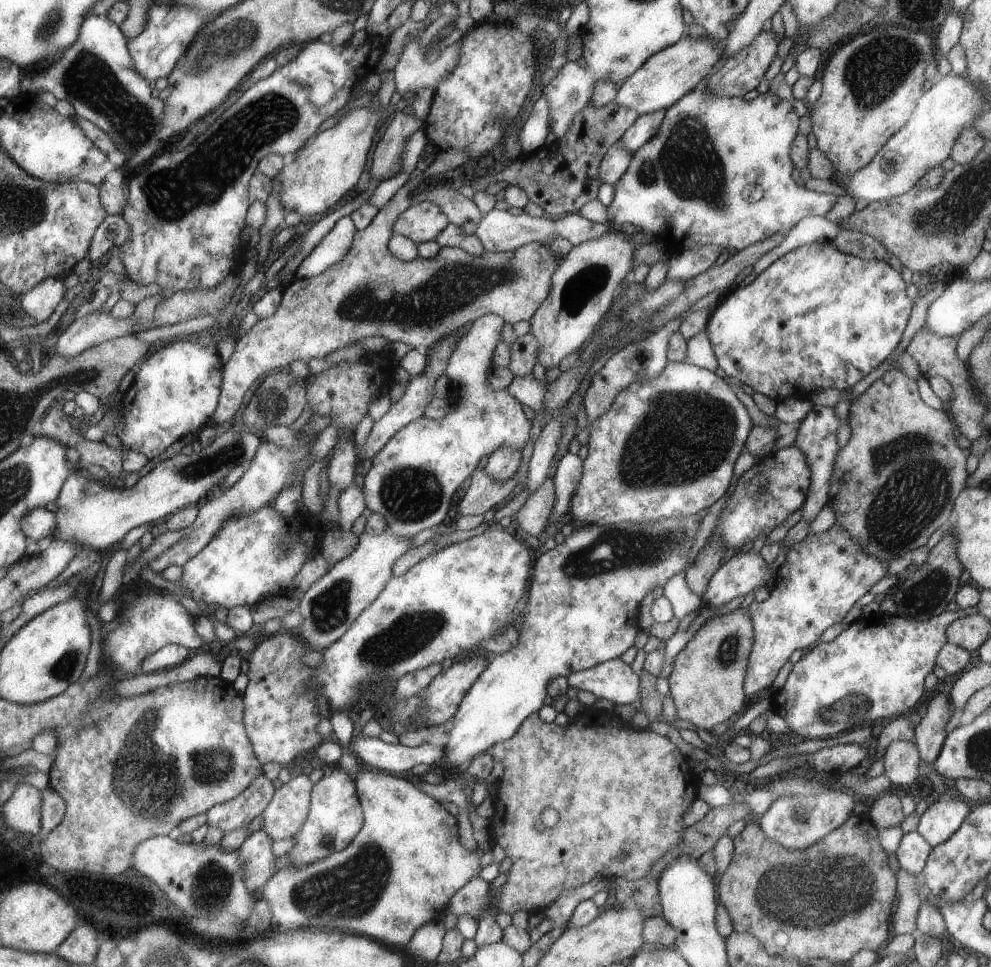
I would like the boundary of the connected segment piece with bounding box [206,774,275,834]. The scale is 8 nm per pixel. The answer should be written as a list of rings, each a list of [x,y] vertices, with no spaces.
[[[260,774],[244,793],[229,802],[214,806],[206,813],[206,824],[220,828],[224,834],[246,827],[263,814],[275,797],[275,789],[270,779]]]

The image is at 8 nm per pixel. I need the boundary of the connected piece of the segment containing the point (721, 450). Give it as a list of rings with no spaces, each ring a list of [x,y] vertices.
[[[669,361],[656,378],[644,378],[644,380],[638,378],[636,382],[632,382],[620,390],[608,410],[602,416],[598,416],[596,420],[588,423],[588,456],[583,461],[582,478],[580,478],[580,484],[578,484],[578,488],[570,500],[570,512],[568,514],[575,518],[574,520],[582,527],[590,525],[610,526],[610,524],[620,524],[620,522],[656,522],[662,518],[684,518],[684,516],[692,516],[692,514],[698,515],[700,511],[710,508],[728,490],[728,482],[732,482],[732,470],[734,470],[736,456],[742,455],[740,452],[746,448],[748,432],[752,428],[750,412],[746,412],[747,408],[744,408],[742,400],[738,400],[738,396],[732,390],[733,388],[730,388],[730,385],[726,384],[720,376],[716,376],[714,371],[708,371],[703,367],[687,363],[674,363],[673,361]]]

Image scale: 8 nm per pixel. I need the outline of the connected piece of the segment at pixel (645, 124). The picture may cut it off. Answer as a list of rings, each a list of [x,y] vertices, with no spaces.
[[[658,110],[652,114],[639,116],[638,120],[624,132],[620,138],[620,144],[626,148],[626,152],[636,153],[644,144],[656,137],[665,117],[666,110]]]

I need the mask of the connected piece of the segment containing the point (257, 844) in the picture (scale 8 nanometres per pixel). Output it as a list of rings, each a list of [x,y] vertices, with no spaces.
[[[260,830],[250,834],[237,850],[244,866],[246,886],[251,893],[256,893],[277,872],[272,843],[266,832]]]

